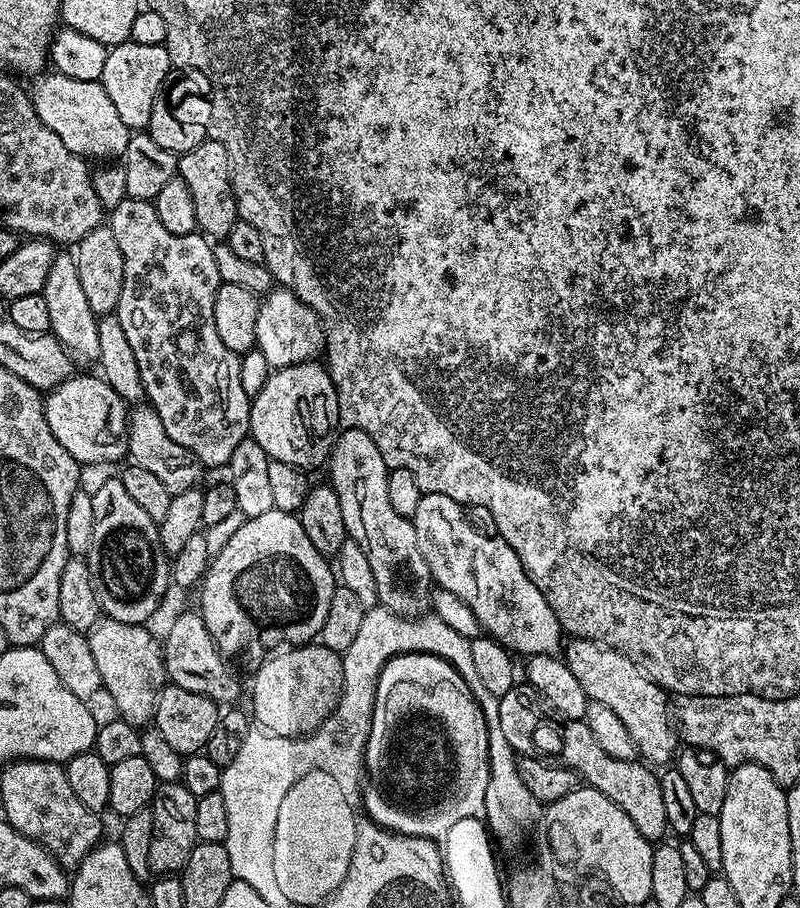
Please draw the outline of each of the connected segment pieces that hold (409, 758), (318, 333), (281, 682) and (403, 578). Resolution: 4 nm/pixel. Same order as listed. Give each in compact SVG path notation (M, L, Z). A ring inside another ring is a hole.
M407 652L384 664L375 690L370 734L362 760L366 779L362 794L365 815L388 831L440 842L455 823L465 818L487 817L489 736L485 716L465 680L440 656Z
M273 287L272 291L260 300L258 310L258 330L256 347L266 354L266 362L272 369L285 368L291 364L306 364L317 359L325 351L326 337L322 321L316 311L306 306L301 297L291 288Z
M309 642L276 650L276 653L259 661L256 673L252 676L252 708L254 717L265 733L274 736L306 736L313 732L321 722L336 708L340 700L342 686L342 656L341 653L330 650L325 644Z
M345 428L335 437L332 445L331 468L330 483L334 494L338 494L338 506L342 506L342 522L346 522L350 539L358 542L358 546L362 546L370 566L374 569L379 607L409 618L425 615L432 606L434 581L430 574L430 566L426 566L426 558L422 558L422 550L418 550L418 534L411 519L398 514L394 511L394 506L390 506L390 494L386 491L390 469L382 458L382 450L374 446L374 438L370 438L370 434L357 428Z

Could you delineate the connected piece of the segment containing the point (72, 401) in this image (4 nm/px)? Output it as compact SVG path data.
M73 374L44 396L44 414L54 438L81 466L108 464L125 455L129 411L129 405L99 374Z

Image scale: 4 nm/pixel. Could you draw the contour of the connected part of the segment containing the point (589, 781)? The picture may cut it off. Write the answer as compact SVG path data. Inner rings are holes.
M569 720L563 726L564 745L560 748L560 756L564 759L561 760L563 767L572 768L587 787L598 789L606 794L606 798L610 798L610 802L622 806L630 822L638 826L638 834L642 834L642 838L653 842L663 841L670 829L666 822L659 775L639 759L623 760L614 758L614 754L606 754L606 750L602 750L602 746L595 740L594 734L590 734L590 726L583 720Z

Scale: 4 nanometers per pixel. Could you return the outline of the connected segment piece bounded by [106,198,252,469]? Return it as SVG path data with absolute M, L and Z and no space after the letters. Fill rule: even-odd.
M127 198L120 201L118 206L111 208L106 226L114 234L114 239L118 241L118 250L122 250L122 274L124 275L122 278L122 294L118 298L118 306L114 315L118 318L118 322L122 322L122 331L126 334L130 346L134 349L134 359L138 361L138 370L142 378L147 403L158 414L158 418L162 418L162 426L166 430L166 434L170 434L170 438L174 438L174 442L178 442L178 446L190 450L190 454L194 459L199 460L205 469L223 469L227 465L228 459L234 454L238 442L242 442L249 435L248 419L252 406L250 398L246 394L246 390L242 390L242 382L238 378L240 356L231 352L222 343L222 338L218 338L218 330L214 326L214 302L222 281L219 276L218 265L214 260L213 245L210 243L209 237L199 231L190 234L170 234L170 230L166 230L166 226L162 226L155 203L150 200Z

